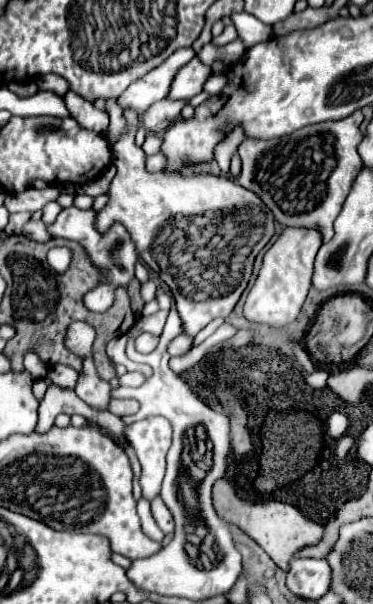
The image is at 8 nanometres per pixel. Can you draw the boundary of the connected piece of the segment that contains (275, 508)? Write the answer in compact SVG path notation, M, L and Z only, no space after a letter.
M220 479L214 485L214 507L220 517L224 517L232 525L238 525L242 531L246 531L272 557L272 561L284 571L290 569L290 559L300 549L318 545L318 541L322 539L322 533L324 533L324 525L314 523L304 513L300 513L298 507L294 507L294 505L274 501L274 499L262 501L262 503L242 499L238 495L234 481L230 481L230 479Z

